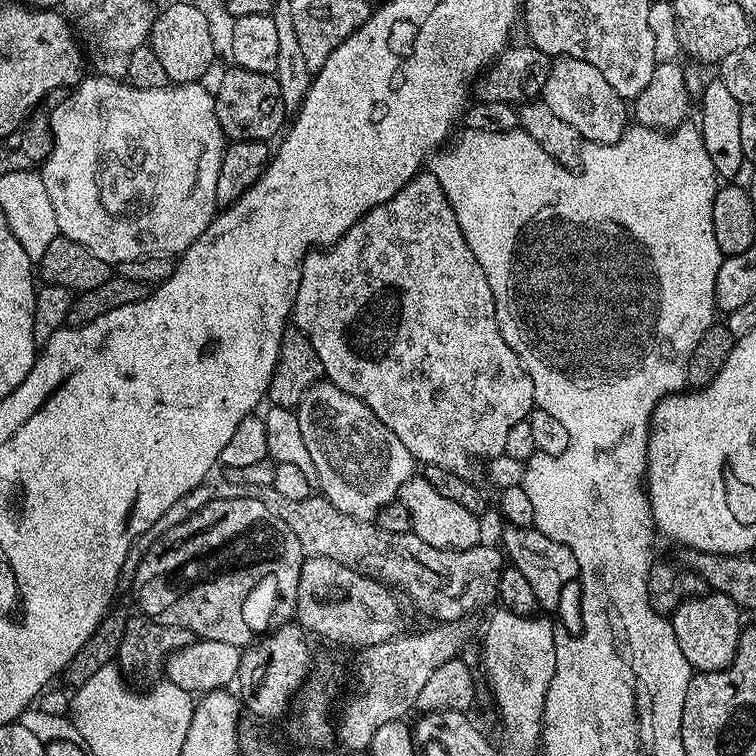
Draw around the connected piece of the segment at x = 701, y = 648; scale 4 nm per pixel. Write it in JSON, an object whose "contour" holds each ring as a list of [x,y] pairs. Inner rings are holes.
{"contour":[[[709,591],[707,595],[689,595],[681,599],[680,605],[670,614],[674,638],[678,638],[678,647],[686,657],[686,662],[690,662],[696,672],[717,672],[728,668],[738,650],[742,631],[740,607],[721,592]]]}

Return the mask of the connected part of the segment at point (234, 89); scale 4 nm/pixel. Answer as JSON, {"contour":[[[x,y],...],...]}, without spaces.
{"contour":[[[229,67],[229,72],[214,88],[216,117],[220,129],[229,141],[262,140],[271,141],[271,136],[279,137],[286,124],[286,107],[275,75],[258,74],[254,70]]]}

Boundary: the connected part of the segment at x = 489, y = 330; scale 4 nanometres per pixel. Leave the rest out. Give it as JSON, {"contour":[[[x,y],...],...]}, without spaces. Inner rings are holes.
{"contour":[[[421,170],[415,178],[406,182],[394,198],[382,202],[382,206],[374,206],[337,244],[329,244],[327,248],[313,250],[306,254],[300,267],[298,294],[294,298],[294,306],[290,317],[291,323],[299,331],[310,338],[310,346],[314,346],[314,354],[318,354],[318,362],[322,362],[324,376],[334,386],[346,390],[346,394],[354,394],[354,398],[370,406],[374,414],[387,428],[398,434],[402,446],[410,450],[413,461],[421,465],[442,466],[459,476],[468,476],[472,468],[472,456],[491,458],[503,456],[506,437],[518,422],[526,420],[535,405],[534,382],[530,382],[530,374],[520,361],[520,355],[502,338],[500,327],[496,321],[494,294],[478,258],[474,258],[474,250],[466,246],[466,238],[462,234],[462,226],[458,226],[458,218],[438,182],[431,171]]]}

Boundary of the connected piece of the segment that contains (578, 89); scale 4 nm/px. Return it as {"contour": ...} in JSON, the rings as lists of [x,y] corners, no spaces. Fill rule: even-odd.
{"contour":[[[561,56],[551,61],[544,78],[542,103],[550,106],[562,122],[570,122],[584,142],[613,144],[622,139],[630,127],[629,105],[614,90],[614,86],[610,86],[610,82],[606,82],[594,66],[573,56]]]}

